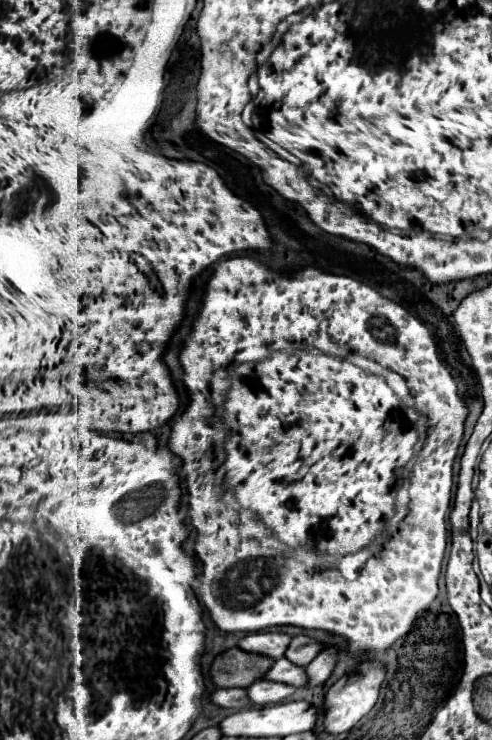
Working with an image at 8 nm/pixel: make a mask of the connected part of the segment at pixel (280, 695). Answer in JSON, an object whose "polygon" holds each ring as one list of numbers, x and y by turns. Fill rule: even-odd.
{"polygon":[[256,681,256,685,248,687,248,697,252,697,254,705,266,705,266,703,280,703,286,697,290,697,294,693,292,685,286,683,278,683,278,681]]}

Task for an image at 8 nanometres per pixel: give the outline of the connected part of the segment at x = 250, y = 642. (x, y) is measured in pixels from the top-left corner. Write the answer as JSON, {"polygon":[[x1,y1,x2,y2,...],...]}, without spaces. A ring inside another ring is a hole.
{"polygon":[[280,631,252,633,252,635,244,637,238,643,238,647,246,649,246,651,256,651,256,653,264,653,264,655,270,655,274,659,280,659,286,653,290,641,292,641,292,637,286,635,286,633,280,633]]}

